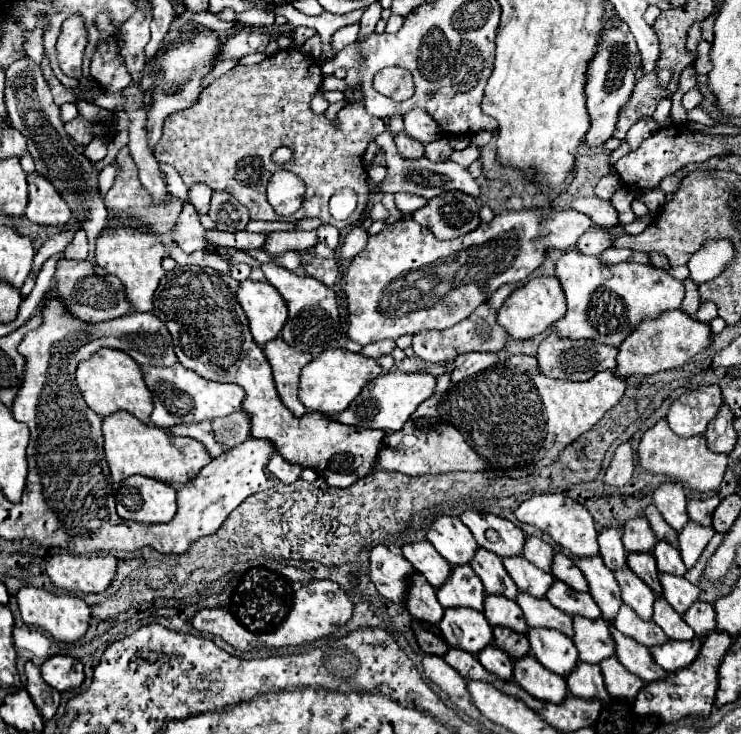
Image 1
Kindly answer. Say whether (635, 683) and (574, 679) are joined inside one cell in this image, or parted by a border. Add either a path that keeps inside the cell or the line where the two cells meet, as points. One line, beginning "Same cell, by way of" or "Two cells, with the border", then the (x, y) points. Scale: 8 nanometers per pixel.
Two cells, with the border (599, 664), (603, 676), (603, 681), (605, 682), (605, 689), (606, 692), (610, 695), (610, 698)

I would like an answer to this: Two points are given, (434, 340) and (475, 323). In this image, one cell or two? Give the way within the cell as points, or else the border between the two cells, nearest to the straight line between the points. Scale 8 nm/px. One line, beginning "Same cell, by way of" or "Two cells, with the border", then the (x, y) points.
Same cell, by way of (455, 343), (461, 332)

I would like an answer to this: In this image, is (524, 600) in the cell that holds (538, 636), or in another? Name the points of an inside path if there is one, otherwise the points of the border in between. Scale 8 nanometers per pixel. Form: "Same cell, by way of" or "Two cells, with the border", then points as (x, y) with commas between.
Two cells, with the border (528, 628), (546, 627), (549, 629), (557, 629), (557, 631), (564, 633), (567, 637), (572, 638)

